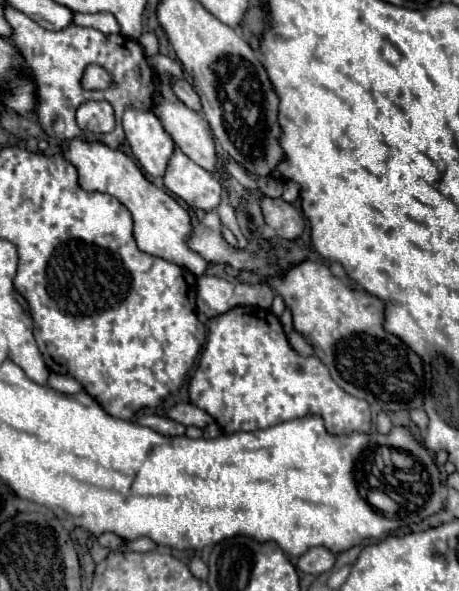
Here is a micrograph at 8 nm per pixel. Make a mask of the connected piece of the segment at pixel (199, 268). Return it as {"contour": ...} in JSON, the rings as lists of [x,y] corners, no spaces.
{"contour":[[[74,138],[72,142],[64,142],[64,156],[76,166],[80,176],[80,186],[88,192],[106,192],[118,198],[134,218],[134,238],[142,252],[168,260],[194,276],[202,276],[208,268],[208,262],[194,250],[188,248],[186,240],[192,236],[192,220],[190,212],[184,210],[170,194],[162,188],[156,188],[140,168],[120,150],[112,150],[102,142],[84,142]]]}

